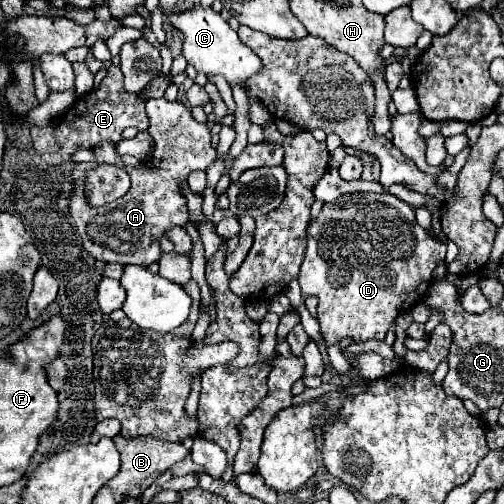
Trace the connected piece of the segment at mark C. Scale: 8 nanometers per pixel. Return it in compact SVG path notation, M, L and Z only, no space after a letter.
M193 6L183 12L169 12L167 14L169 24L183 34L183 56L191 66L195 66L197 72L203 74L221 74L227 82L243 84L247 82L255 72L261 68L261 60L247 48L239 38L237 32L217 14L213 8L207 6Z

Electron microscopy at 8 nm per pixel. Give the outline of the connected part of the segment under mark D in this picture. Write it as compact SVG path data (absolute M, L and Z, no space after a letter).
M389 192L343 194L337 200L325 204L319 216L307 228L307 252L299 274L301 296L319 298L319 324L327 344L339 342L347 336L351 336L355 342L363 342L369 338L383 340L397 314L409 310L425 298L425 292L431 284L433 268L443 258L445 244L433 240L427 230L417 224L413 208L403 200L395 198Z

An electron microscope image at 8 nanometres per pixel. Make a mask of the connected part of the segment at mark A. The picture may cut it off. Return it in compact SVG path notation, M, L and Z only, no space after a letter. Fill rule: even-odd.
M149 98L146 103L149 118L148 132L155 148L153 158L141 162L139 166L123 166L131 176L129 192L105 206L91 208L83 194L81 180L75 180L69 212L75 220L77 232L83 240L83 248L103 262L117 264L139 264L149 266L161 256L159 236L175 224L185 224L189 220L185 196L179 192L179 184L187 180L193 170L207 170L215 160L215 150L211 148L211 130L207 124L199 124L191 108L181 102L169 102L167 98Z

